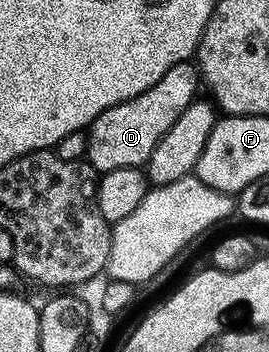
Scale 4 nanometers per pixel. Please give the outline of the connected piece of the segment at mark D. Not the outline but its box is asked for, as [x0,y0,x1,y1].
[87,61,199,172]

